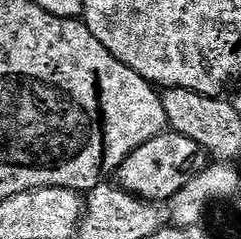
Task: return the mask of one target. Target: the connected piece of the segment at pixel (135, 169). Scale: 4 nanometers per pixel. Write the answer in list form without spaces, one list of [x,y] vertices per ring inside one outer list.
[[[166,130],[163,135],[151,138],[151,142],[139,146],[139,150],[129,155],[115,176],[116,179],[121,179],[118,180],[120,187],[141,200],[168,202],[206,166],[207,153],[199,146],[199,142],[183,138],[183,134],[178,132]]]

